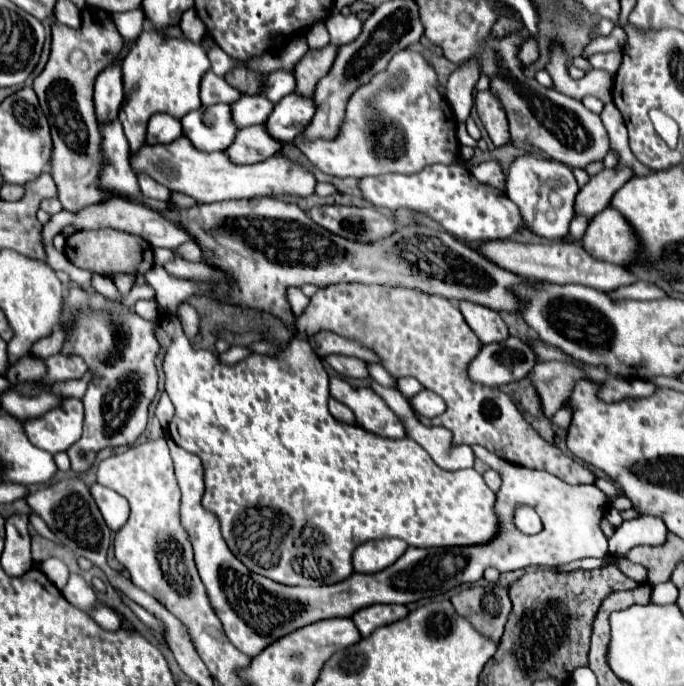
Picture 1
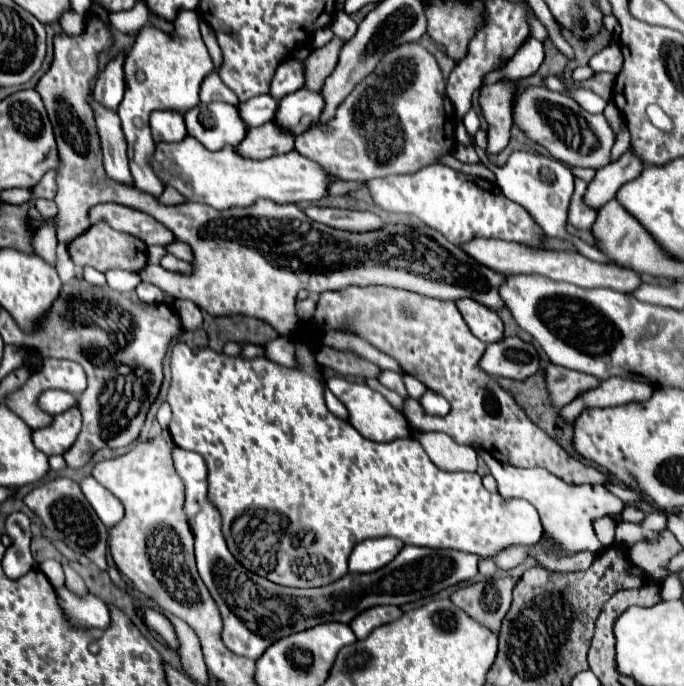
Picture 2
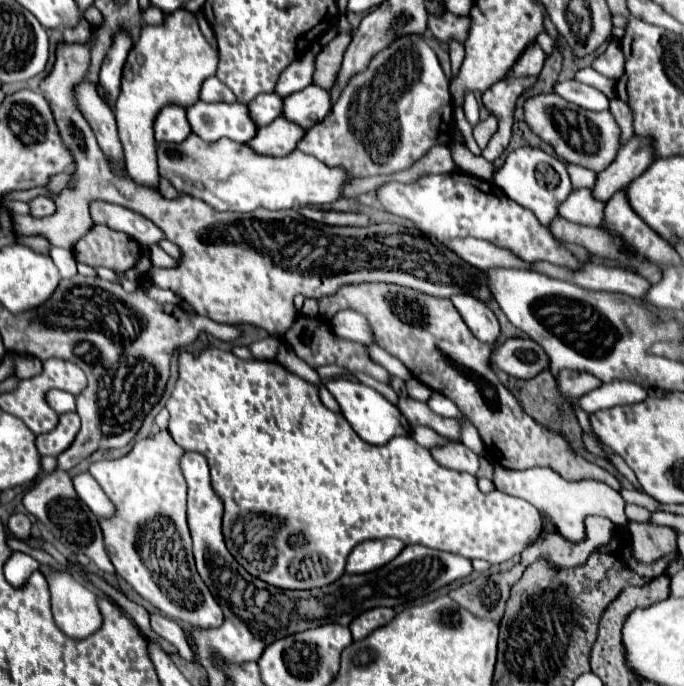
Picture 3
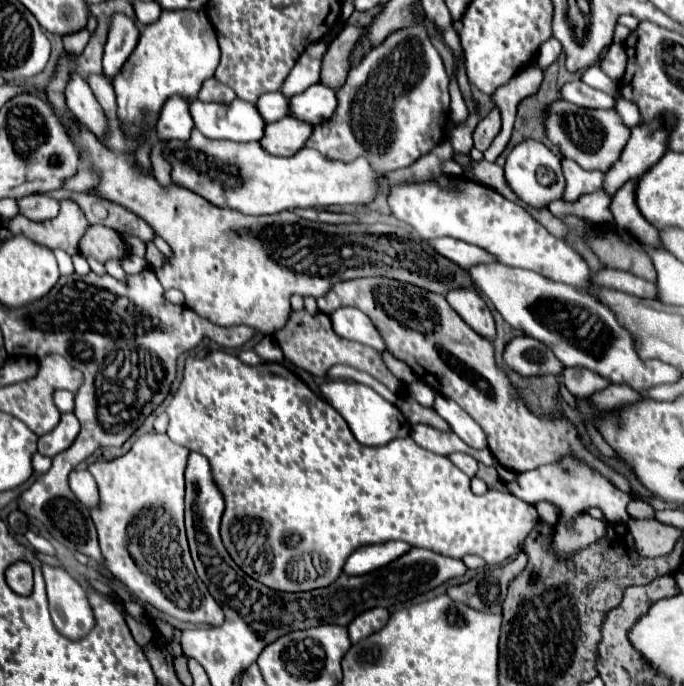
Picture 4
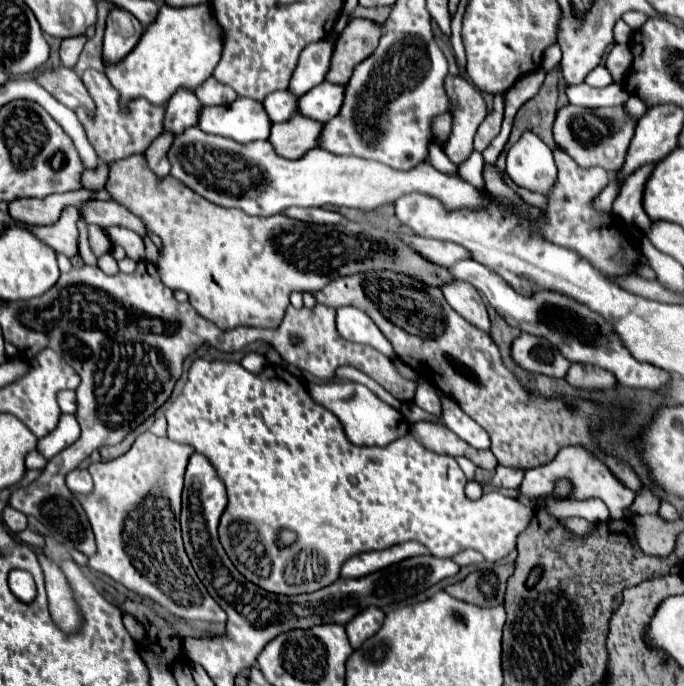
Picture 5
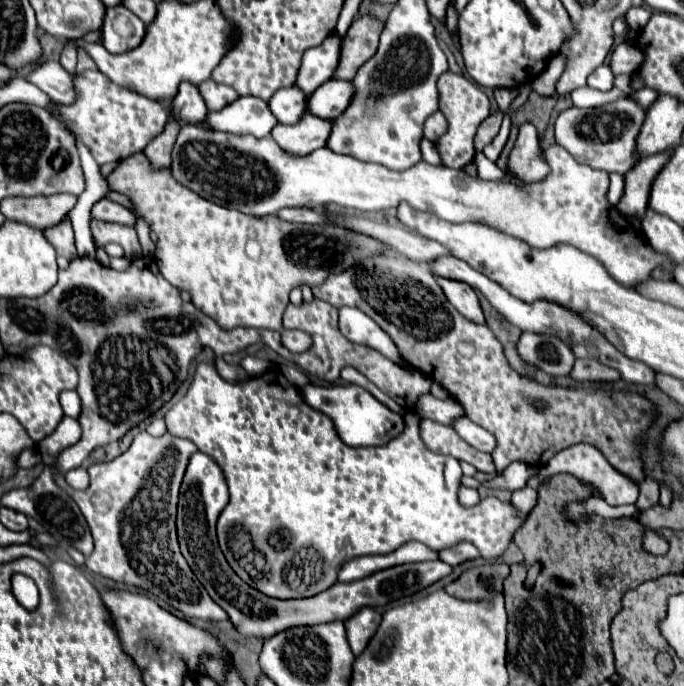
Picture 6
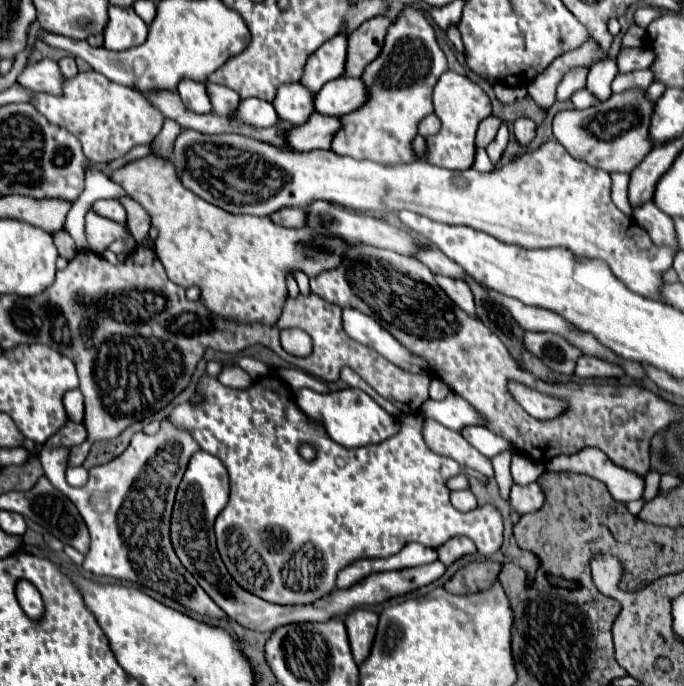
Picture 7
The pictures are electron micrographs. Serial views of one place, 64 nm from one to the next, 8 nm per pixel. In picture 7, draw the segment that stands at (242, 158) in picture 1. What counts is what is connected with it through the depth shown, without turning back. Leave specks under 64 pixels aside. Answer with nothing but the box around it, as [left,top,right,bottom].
[288,112,340,152]

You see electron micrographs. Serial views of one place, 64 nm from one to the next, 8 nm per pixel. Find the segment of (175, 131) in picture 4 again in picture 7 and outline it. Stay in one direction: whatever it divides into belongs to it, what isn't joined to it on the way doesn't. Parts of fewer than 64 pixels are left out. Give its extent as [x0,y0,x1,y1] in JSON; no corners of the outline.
[178,78,212,112]

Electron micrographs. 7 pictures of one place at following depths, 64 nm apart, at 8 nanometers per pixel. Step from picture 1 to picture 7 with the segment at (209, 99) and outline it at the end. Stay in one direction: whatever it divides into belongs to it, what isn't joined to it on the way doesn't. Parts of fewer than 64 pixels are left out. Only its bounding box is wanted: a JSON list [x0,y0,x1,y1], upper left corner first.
[206,82,240,116]

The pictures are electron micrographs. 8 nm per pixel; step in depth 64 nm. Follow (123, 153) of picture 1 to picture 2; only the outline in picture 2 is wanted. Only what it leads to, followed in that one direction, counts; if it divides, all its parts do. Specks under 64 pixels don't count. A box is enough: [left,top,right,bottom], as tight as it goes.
[88,92,132,184]

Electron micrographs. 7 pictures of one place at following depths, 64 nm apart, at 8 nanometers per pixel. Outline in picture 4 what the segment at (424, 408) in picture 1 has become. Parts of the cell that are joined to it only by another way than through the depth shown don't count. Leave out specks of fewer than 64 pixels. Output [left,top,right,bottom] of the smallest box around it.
[434,396,486,448]

